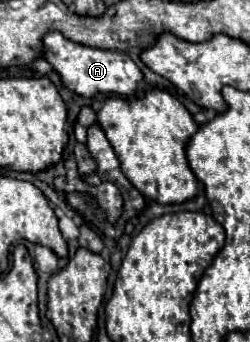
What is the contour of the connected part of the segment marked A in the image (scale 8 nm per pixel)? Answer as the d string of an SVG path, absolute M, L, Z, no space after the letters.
M49 32L43 38L43 58L55 68L55 72L61 76L61 82L71 92L91 98L95 94L121 94L129 96L135 92L137 84L141 82L143 74L137 68L137 64L125 54L117 50L101 50L83 46L77 42L67 40L61 36L61 32Z

